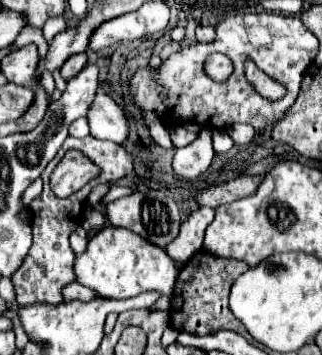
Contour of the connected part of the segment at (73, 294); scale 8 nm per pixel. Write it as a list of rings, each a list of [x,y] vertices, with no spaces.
[[[69,282],[67,286],[63,286],[61,292],[63,292],[63,300],[67,300],[67,302],[69,300],[83,300],[83,302],[87,302],[87,300],[97,296],[93,290],[81,286],[79,282]]]

